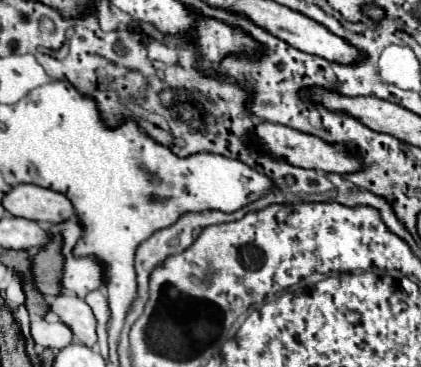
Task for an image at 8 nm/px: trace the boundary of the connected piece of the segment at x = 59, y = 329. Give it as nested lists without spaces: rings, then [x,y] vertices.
[[[48,312],[41,320],[31,322],[31,336],[35,346],[49,350],[61,350],[73,342],[71,330],[59,322],[58,316],[52,312]]]

